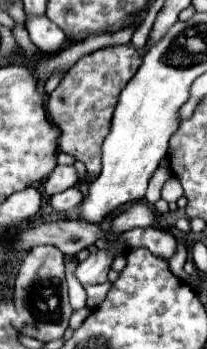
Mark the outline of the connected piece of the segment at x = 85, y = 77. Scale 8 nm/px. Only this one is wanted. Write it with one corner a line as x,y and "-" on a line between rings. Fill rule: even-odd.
131,44
101,48
89,56
83,56
61,78
59,86
47,100
49,120
59,130
59,150
75,156
75,160
81,160
91,178
101,172
101,144
111,130
111,118
119,92
140,65
141,56

